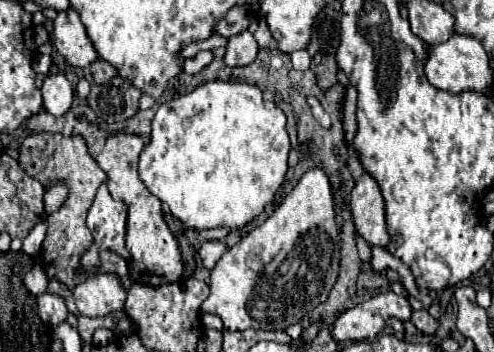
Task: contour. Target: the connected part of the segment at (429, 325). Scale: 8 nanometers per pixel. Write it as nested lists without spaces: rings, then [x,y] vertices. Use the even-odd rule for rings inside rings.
[[[418,309],[412,313],[412,323],[416,325],[416,329],[420,333],[426,333],[426,335],[434,335],[436,329],[438,329],[438,321],[426,311],[426,309]]]

